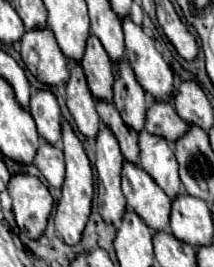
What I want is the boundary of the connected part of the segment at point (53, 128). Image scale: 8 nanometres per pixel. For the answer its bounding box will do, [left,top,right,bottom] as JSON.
[31,90,61,144]

